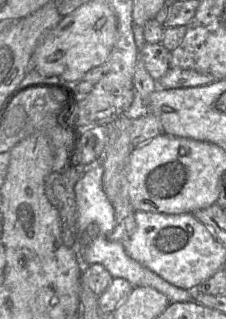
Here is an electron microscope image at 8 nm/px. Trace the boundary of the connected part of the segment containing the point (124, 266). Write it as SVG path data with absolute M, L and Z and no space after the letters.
M100 160L88 166L75 185L76 196L76 230L78 232L78 254L84 267L101 264L113 278L123 278L133 287L151 287L164 294L170 303L191 302L193 291L178 288L159 275L133 260L117 241L111 241L109 235L116 226L115 210L103 189L104 168Z

